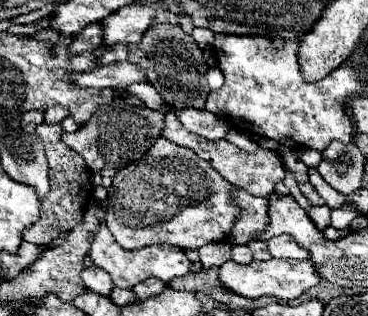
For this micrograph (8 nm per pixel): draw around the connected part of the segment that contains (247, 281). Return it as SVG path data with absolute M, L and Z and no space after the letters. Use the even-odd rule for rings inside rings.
M230 259L224 265L220 265L218 279L220 279L224 289L228 289L236 295L248 297L248 299L256 299L256 297L262 297L262 295L272 295L272 297L278 297L278 299L296 299L306 289L320 283L320 277L316 275L314 265L308 259L306 261L270 259L270 261L252 261L248 265L240 265L240 263L234 263Z

